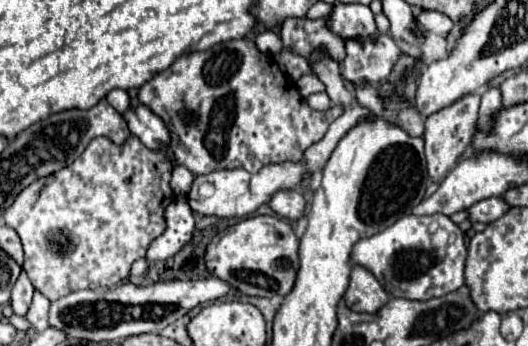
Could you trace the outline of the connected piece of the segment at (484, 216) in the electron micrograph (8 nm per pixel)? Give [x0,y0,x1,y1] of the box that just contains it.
[466,198,508,224]

